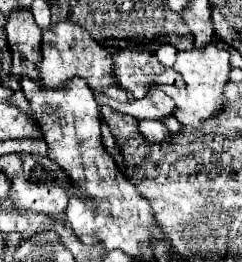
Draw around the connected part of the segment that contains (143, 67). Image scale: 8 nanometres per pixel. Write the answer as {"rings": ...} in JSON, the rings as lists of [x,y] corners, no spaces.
{"rings":[[[116,50],[116,78],[134,98],[146,98],[150,84],[182,86],[182,76],[158,62],[150,50]]]}

